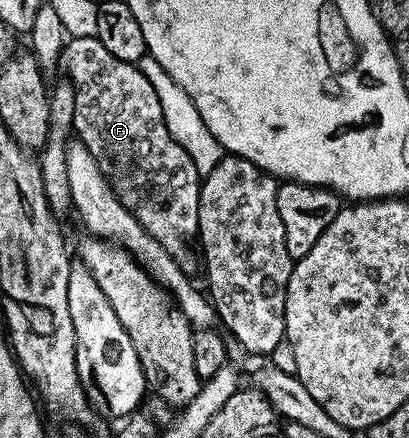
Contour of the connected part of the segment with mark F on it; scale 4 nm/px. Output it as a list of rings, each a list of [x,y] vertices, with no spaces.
[[[72,36],[62,47],[61,67],[74,84],[77,139],[88,146],[112,186],[116,198],[168,250],[183,272],[193,273],[196,252],[186,240],[198,234],[198,203],[202,191],[194,160],[172,138],[152,82],[137,66],[108,54],[97,36]]]

